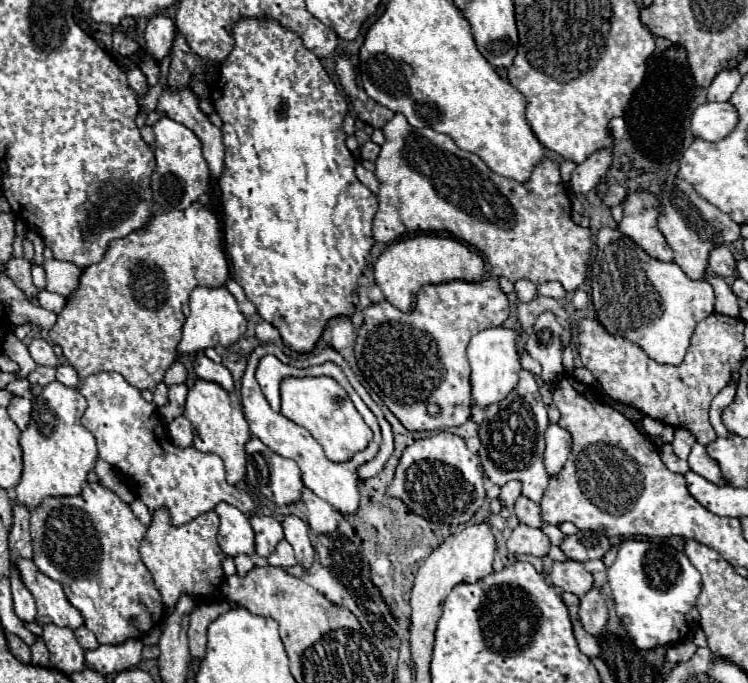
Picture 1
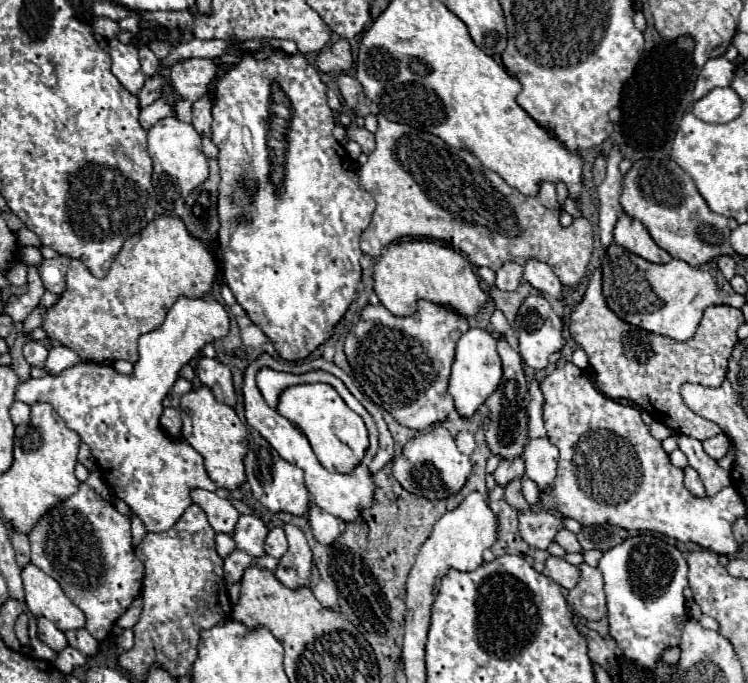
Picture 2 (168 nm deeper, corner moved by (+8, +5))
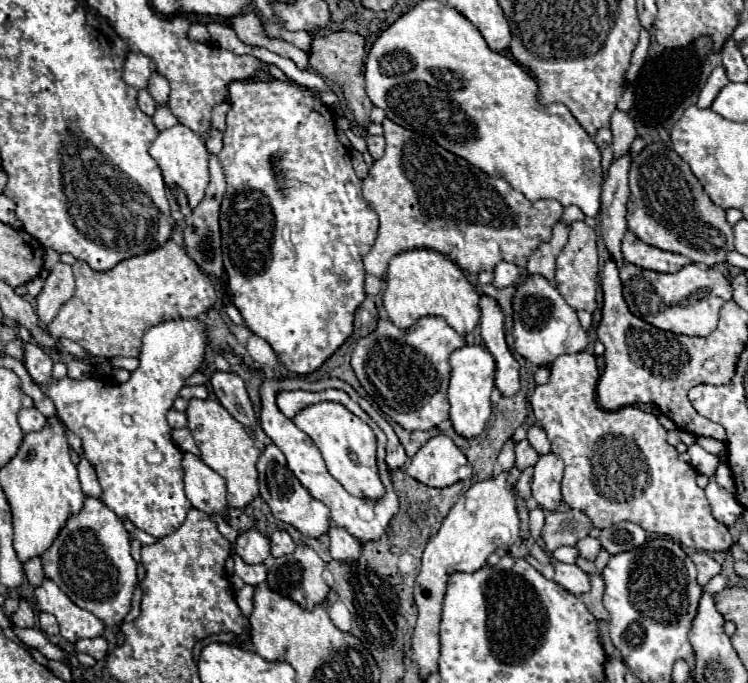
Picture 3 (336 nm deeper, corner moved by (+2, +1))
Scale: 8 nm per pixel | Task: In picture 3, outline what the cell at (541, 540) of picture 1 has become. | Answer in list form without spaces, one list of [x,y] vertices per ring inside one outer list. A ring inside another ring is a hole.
[[[568,509],[568,511],[554,511],[546,513],[546,523],[542,529],[542,537],[546,541],[548,551],[562,545],[576,545],[580,539],[588,537],[592,531],[592,521],[584,511]]]

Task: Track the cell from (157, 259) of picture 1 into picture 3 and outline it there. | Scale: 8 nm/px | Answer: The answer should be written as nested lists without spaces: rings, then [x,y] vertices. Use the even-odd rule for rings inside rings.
[[[172,239],[166,241],[166,245],[158,247],[156,251],[120,261],[110,271],[92,271],[84,261],[76,261],[72,267],[76,277],[76,291],[60,307],[60,313],[52,319],[52,323],[46,329],[52,337],[70,339],[82,345],[88,353],[92,353],[98,359],[112,359],[118,355],[138,357],[142,347],[142,333],[146,333],[148,327],[154,327],[162,321],[170,321],[176,317],[196,319],[204,311],[212,309],[216,303],[216,291],[210,277],[186,255],[186,249],[176,245]]]

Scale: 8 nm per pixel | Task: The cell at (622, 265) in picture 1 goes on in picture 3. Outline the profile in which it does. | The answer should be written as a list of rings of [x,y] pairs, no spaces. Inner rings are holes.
[[[624,263],[620,267],[620,279],[624,283],[626,303],[636,317],[648,321],[658,329],[682,335],[710,335],[716,329],[718,311],[728,299],[732,299],[732,287],[724,273],[716,267],[702,267],[696,263],[690,263],[676,273],[644,271],[636,265]]]

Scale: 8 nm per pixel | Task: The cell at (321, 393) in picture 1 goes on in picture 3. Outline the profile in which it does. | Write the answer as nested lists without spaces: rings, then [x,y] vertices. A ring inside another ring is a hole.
[[[324,401],[302,409],[294,419],[298,429],[308,433],[316,447],[320,449],[330,475],[340,481],[340,485],[354,497],[380,499],[386,489],[380,481],[376,467],[376,435],[374,431],[356,415],[352,415],[344,405]]]

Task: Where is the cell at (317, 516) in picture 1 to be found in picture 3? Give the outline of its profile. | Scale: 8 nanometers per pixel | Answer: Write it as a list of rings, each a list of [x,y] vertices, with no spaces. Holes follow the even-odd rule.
[[[332,527],[328,539],[330,539],[330,555],[336,561],[356,561],[360,557],[362,543],[354,539],[348,531],[340,527]]]

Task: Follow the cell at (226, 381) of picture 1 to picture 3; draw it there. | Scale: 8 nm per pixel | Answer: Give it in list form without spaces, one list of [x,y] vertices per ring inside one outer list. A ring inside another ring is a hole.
[[[216,371],[212,377],[212,387],[218,401],[226,407],[226,411],[252,433],[258,425],[258,419],[248,399],[244,381],[236,373]]]

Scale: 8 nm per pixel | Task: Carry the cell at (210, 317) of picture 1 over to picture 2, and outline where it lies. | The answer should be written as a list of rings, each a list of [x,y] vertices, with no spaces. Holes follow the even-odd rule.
[[[182,295],[168,311],[162,327],[138,339],[140,359],[134,363],[134,373],[130,377],[108,377],[108,365],[78,363],[56,377],[52,375],[46,375],[42,379],[30,377],[26,383],[18,385],[16,399],[28,405],[36,401],[52,403],[58,415],[66,421],[68,429],[76,431],[82,437],[82,441],[90,447],[92,455],[96,457],[98,469],[102,471],[102,477],[106,479],[106,483],[112,487],[114,495],[124,499],[130,505],[130,509],[144,521],[148,531],[166,531],[192,505],[192,499],[190,499],[192,489],[202,487],[208,491],[218,491],[218,487],[210,481],[202,455],[198,455],[198,451],[194,451],[186,441],[172,441],[162,431],[160,421],[158,421],[164,411],[162,401],[168,395],[174,381],[178,379],[180,367],[186,365],[192,357],[196,357],[206,343],[226,337],[228,331],[230,331],[230,315],[222,303],[218,303],[212,297],[194,299],[194,297]]]

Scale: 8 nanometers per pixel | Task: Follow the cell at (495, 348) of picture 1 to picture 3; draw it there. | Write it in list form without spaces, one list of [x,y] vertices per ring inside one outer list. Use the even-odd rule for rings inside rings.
[[[464,345],[462,349],[450,355],[450,365],[452,365],[452,377],[448,387],[448,401],[450,401],[452,427],[464,439],[478,437],[484,431],[492,413],[490,393],[494,389],[494,371],[496,371],[494,357],[480,345]]]

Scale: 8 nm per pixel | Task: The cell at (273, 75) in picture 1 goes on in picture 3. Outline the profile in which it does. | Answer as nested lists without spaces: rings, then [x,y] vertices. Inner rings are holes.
[[[236,81],[230,85],[230,113],[226,117],[226,131],[224,131],[224,147],[218,153],[224,177],[226,177],[226,193],[222,199],[220,207],[220,229],[224,243],[224,271],[228,275],[228,287],[232,291],[232,303],[240,311],[246,327],[268,341],[268,345],[274,349],[278,355],[280,363],[296,375],[308,375],[314,373],[324,365],[326,359],[332,357],[332,353],[350,337],[352,333],[352,323],[354,323],[354,311],[356,307],[364,301],[364,267],[362,267],[362,257],[372,249],[378,233],[378,215],[370,209],[370,205],[362,199],[362,179],[358,179],[350,153],[346,147],[336,137],[336,127],[334,127],[334,117],[330,109],[320,103],[310,91],[300,91],[292,83],[284,81]]]

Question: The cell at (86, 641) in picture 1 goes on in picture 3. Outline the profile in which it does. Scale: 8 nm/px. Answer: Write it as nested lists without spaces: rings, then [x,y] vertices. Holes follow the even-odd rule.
[[[94,637],[94,639],[80,639],[76,641],[76,649],[82,651],[82,653],[88,653],[90,657],[94,659],[104,659],[106,657],[106,649],[108,649],[108,643],[104,637]]]

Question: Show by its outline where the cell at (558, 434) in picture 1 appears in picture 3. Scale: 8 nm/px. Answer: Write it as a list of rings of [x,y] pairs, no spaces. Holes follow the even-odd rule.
[[[548,453],[540,455],[536,467],[534,467],[534,479],[532,479],[532,497],[544,511],[556,511],[562,503],[560,493],[560,481],[562,481],[564,463],[558,455]]]

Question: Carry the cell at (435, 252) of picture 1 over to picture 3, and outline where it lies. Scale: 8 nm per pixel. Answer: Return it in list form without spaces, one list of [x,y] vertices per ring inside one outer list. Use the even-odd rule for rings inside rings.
[[[412,249],[398,253],[388,267],[388,287],[384,291],[384,307],[390,321],[400,329],[410,329],[420,317],[442,317],[458,335],[468,335],[480,321],[478,293],[468,283],[460,267],[432,249]]]

